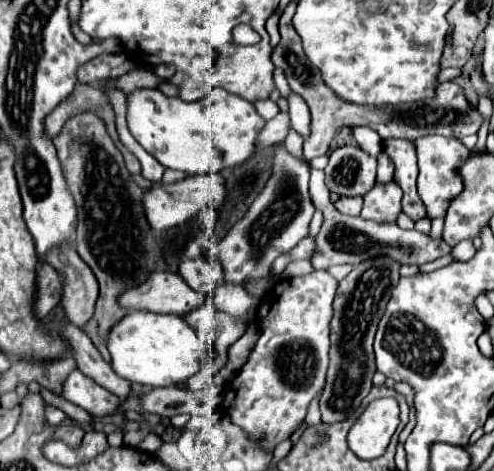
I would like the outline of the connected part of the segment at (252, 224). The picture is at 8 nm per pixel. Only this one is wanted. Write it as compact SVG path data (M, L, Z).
M283 143L273 145L271 175L263 191L255 197L245 217L241 217L227 235L213 247L211 259L223 267L223 283L245 285L251 279L261 279L271 275L273 261L289 253L303 237L309 233L309 221L313 217L313 203L307 189L309 183L309 163L291 155Z

